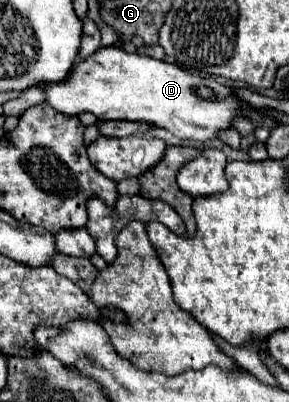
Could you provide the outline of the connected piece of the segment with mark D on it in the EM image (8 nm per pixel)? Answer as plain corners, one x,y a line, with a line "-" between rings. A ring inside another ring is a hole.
111,45
97,49
91,57
75,63
69,75
59,83
39,85
45,93
45,103
63,115
93,113
99,121
145,121
155,127
171,129
181,139
207,141
221,129
231,127
235,115
241,115
231,89
215,79
203,79
187,73
177,65
157,61
149,55
127,53

